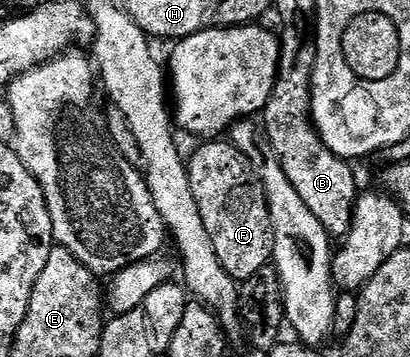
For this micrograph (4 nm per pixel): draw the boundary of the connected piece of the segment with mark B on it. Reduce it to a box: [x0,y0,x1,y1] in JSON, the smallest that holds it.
[262,23,358,237]

